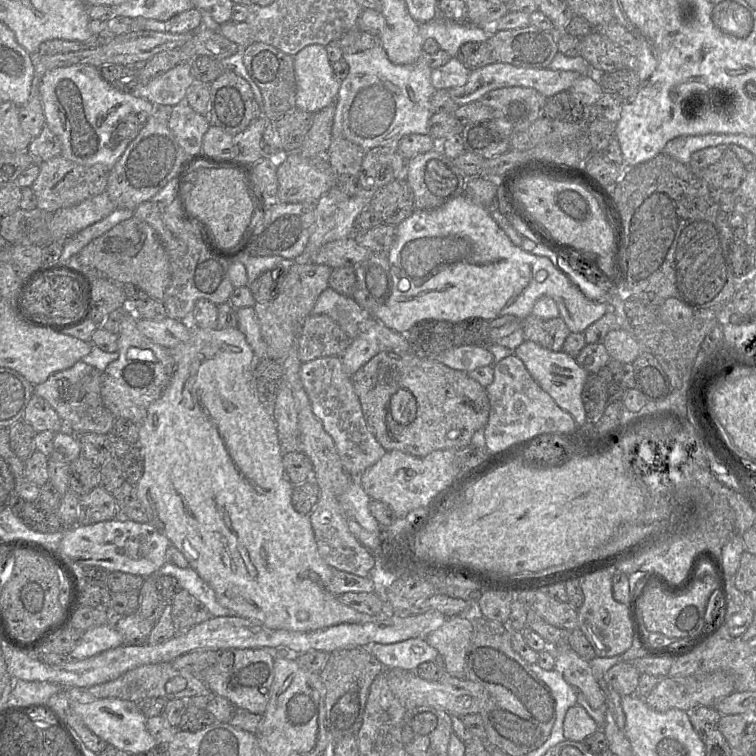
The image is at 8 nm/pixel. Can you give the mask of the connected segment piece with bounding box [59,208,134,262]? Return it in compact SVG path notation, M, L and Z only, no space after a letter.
M116 208L111 214L99 222L94 223L78 232L76 235L66 239L59 262L68 260L77 254L83 247L95 238L106 233L118 223L134 216L134 211L125 208Z

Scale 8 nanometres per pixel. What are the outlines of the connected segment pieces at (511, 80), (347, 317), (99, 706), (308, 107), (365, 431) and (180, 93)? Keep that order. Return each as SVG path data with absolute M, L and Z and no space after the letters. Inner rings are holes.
M494 62L477 70L471 71L467 82L463 86L450 89L449 93L457 106L479 101L486 93L507 87L531 88L545 97L550 97L563 91L569 91L571 86L578 78L580 78L580 76L583 75L575 71L551 70L550 68L523 68L507 63Z
M330 287L319 295L311 315L331 317L350 340L359 336L358 323L373 317L368 311L360 307L352 297L341 295Z
M118 698L96 699L89 703L71 701L70 710L76 713L95 735L119 750L139 755L158 746L157 741L148 732L147 717L138 708L137 703Z
M312 44L294 56L296 107L315 114L334 103L341 81L334 75L326 49Z
M328 356L302 363L300 378L313 414L332 438L344 470L352 479L357 479L379 461L386 450L378 443L366 424L351 376L345 373L340 357Z
M192 61L178 64L147 84L139 84L133 93L154 105L175 105L186 100L186 93L195 79Z

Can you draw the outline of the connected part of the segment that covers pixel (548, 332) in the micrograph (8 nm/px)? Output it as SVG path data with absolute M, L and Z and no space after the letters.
M530 314L521 321L525 341L532 341L551 351L562 351L570 334L561 317L543 319Z

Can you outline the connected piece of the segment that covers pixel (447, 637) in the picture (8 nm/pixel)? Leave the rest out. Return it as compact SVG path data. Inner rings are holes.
M453 616L424 636L428 644L443 657L450 676L465 679L466 654L472 631L471 616Z

